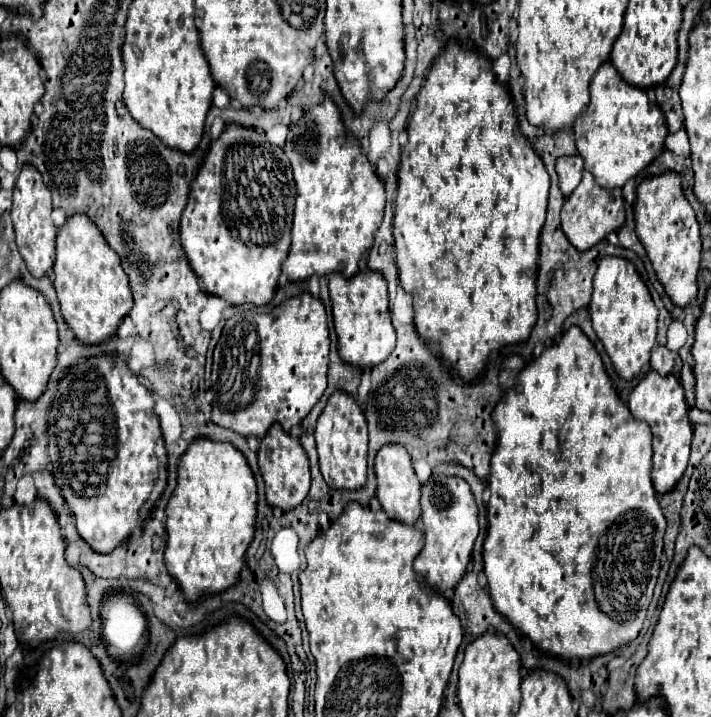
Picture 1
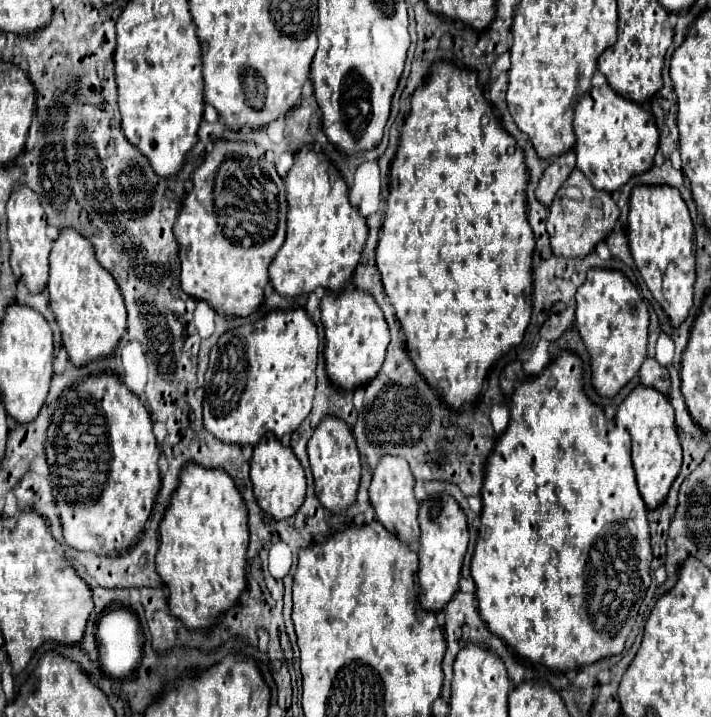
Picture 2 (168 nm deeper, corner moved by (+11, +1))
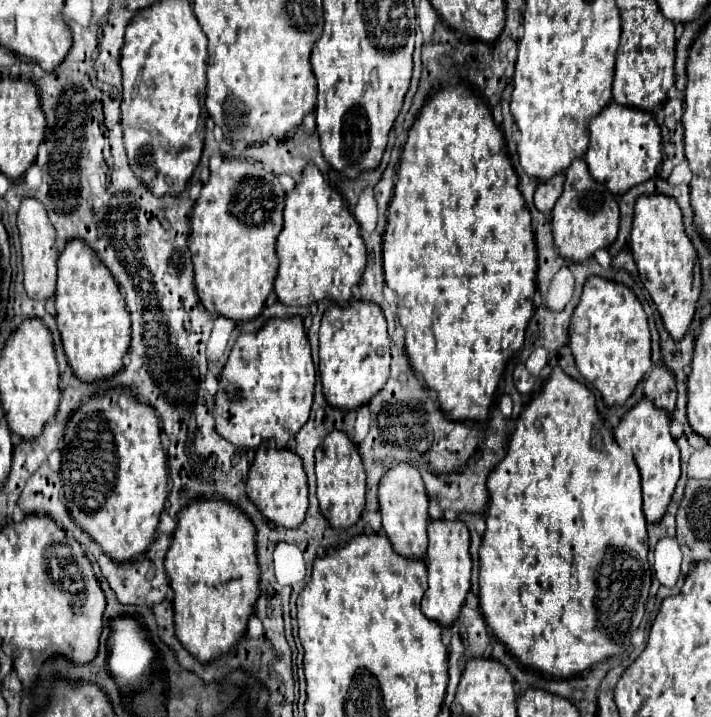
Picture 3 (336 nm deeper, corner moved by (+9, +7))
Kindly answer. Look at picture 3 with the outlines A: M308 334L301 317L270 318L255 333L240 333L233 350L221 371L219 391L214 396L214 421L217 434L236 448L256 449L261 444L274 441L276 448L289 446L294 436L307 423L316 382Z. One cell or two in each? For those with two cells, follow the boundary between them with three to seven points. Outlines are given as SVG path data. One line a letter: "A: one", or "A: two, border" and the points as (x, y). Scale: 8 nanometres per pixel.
A: one

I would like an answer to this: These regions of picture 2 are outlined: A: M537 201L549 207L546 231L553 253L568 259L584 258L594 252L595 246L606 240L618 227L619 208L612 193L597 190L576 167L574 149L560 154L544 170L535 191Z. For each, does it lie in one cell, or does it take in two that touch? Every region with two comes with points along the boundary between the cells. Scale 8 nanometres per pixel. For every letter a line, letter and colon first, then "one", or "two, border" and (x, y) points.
A: two, border (575, 166), (556, 191), (556, 196), (549, 207)

